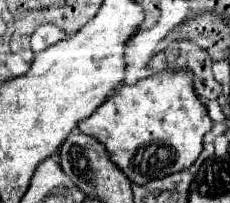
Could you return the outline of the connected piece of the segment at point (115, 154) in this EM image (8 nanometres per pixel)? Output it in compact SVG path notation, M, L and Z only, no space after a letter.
M161 71L135 85L115 89L105 103L77 127L107 149L111 161L117 163L129 181L143 185L191 167L203 149L203 135L213 127L213 121L195 95L193 75L189 71Z

